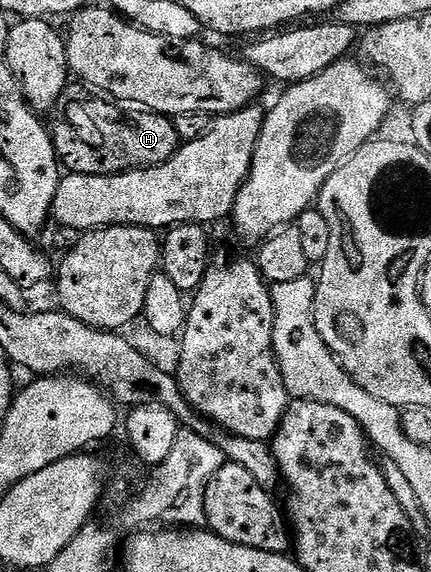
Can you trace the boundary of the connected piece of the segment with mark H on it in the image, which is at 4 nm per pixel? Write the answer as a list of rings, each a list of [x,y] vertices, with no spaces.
[[[80,82],[69,83],[56,103],[55,111],[57,113],[124,111],[124,117],[120,120],[121,128],[116,132],[117,138],[120,139],[120,149],[117,152],[111,152],[108,148],[92,148],[88,152],[87,146],[80,144],[84,140],[82,133],[58,131],[55,133],[57,157],[69,173],[78,176],[111,176],[117,172],[130,172],[134,168],[157,168],[159,164],[171,160],[182,143],[173,117],[150,110],[150,106],[142,106],[142,102],[105,98]]]

